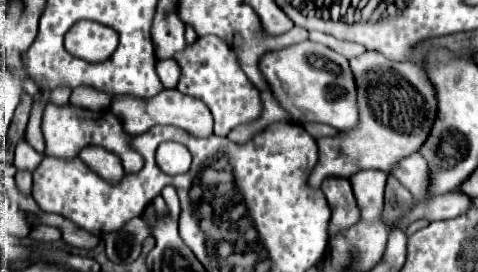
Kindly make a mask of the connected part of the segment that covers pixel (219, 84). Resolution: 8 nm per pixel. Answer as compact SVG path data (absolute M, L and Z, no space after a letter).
M202 36L192 46L180 50L174 58L180 66L180 80L176 90L182 94L200 98L214 116L214 134L226 136L238 124L248 124L256 120L262 112L262 102L258 90L250 84L242 68L238 66L236 52L218 36Z

